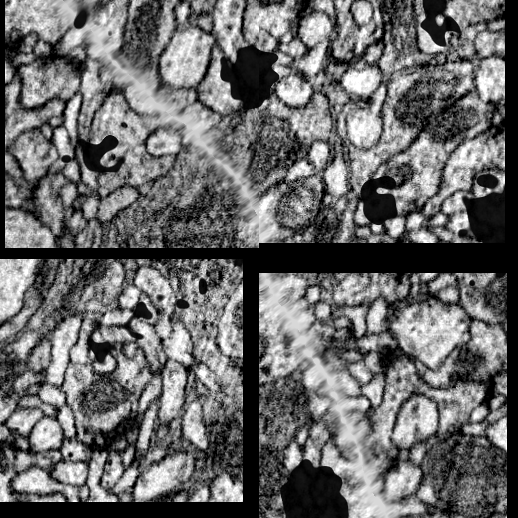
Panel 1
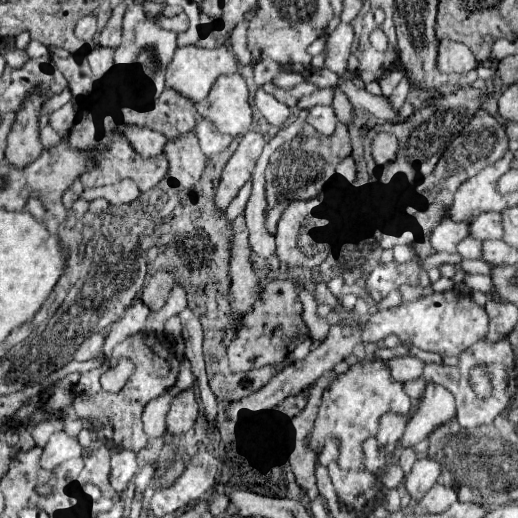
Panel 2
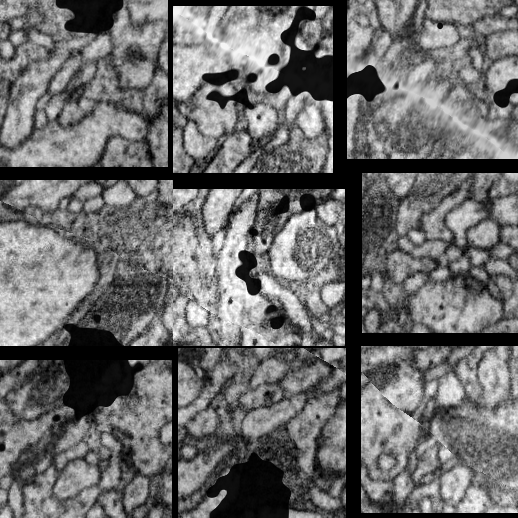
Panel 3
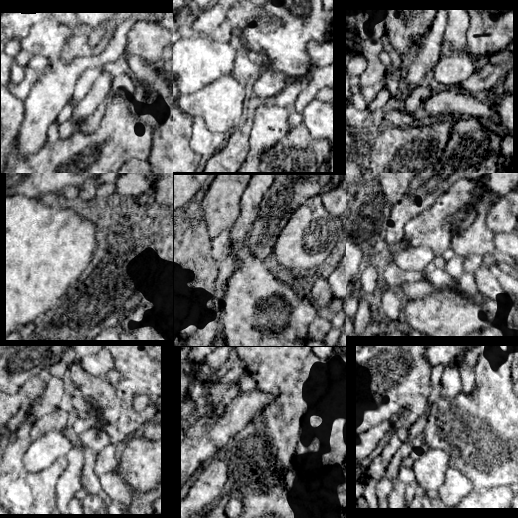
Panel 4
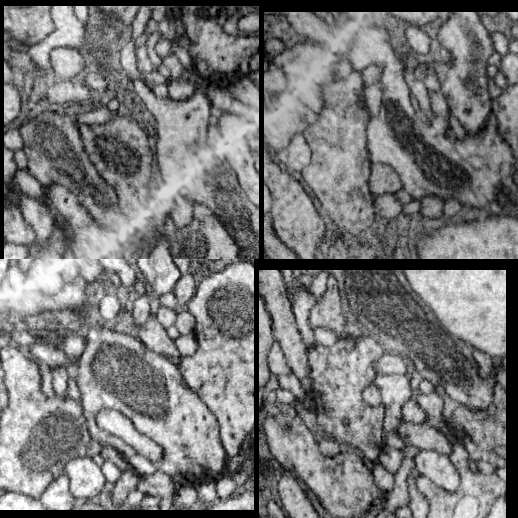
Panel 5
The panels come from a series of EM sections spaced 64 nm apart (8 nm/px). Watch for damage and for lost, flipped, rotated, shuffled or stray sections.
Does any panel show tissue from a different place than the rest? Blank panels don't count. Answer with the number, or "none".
none

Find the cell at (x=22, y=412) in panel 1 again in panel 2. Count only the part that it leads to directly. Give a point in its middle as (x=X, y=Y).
(x=41, y=433)

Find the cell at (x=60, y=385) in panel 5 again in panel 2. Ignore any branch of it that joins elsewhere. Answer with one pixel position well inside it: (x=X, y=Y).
(x=437, y=409)

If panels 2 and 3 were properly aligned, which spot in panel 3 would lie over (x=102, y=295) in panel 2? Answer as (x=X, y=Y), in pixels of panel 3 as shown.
(x=120, y=312)

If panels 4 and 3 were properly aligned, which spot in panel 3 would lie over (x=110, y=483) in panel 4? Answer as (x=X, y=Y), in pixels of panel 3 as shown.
(x=139, y=512)

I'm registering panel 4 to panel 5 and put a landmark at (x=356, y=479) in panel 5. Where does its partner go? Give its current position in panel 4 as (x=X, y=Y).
(x=129, y=460)

